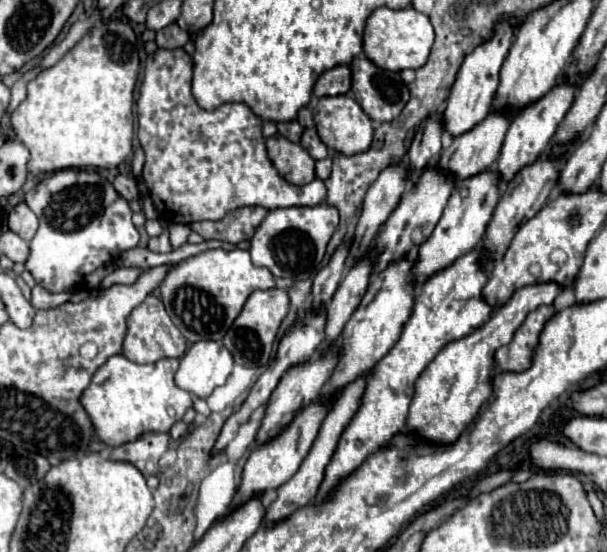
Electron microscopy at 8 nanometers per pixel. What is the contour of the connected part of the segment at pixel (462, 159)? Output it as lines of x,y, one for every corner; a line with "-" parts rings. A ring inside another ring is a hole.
489,114
481,124
477,124
473,130
465,132
463,136
453,138
451,146
445,148
437,160
437,166
443,166
443,170
451,170
451,174
455,174
455,180
463,180
463,178
471,178
475,174
481,174
483,170
493,168
493,164
499,158
501,146
503,146
503,138
505,132
509,130
509,116
507,114

